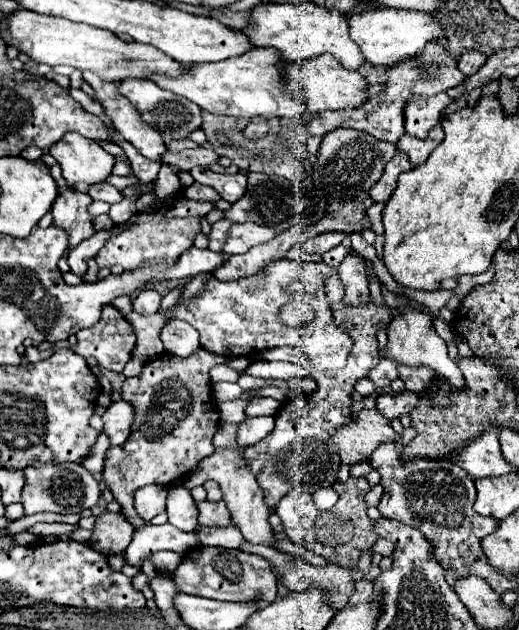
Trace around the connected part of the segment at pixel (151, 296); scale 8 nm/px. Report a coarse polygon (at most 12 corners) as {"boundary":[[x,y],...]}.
{"boundary":[[142,289],[132,307],[138,313],[156,313],[162,295]]}

